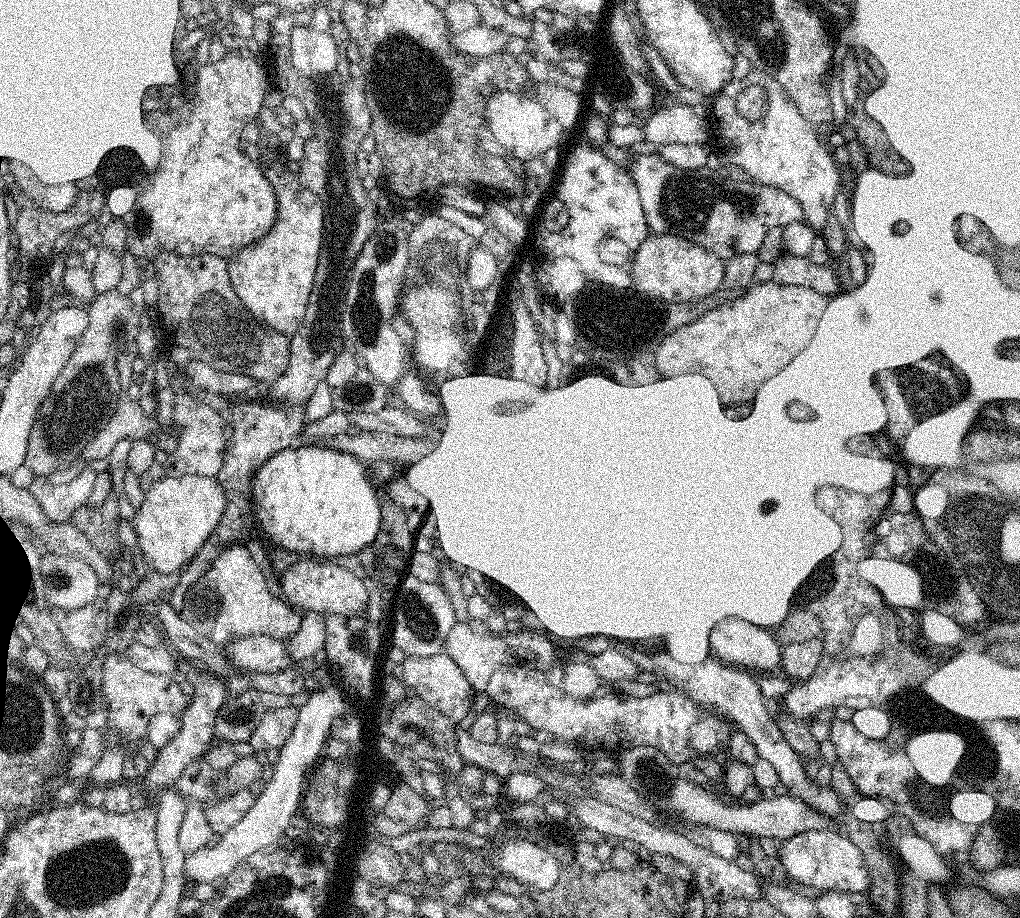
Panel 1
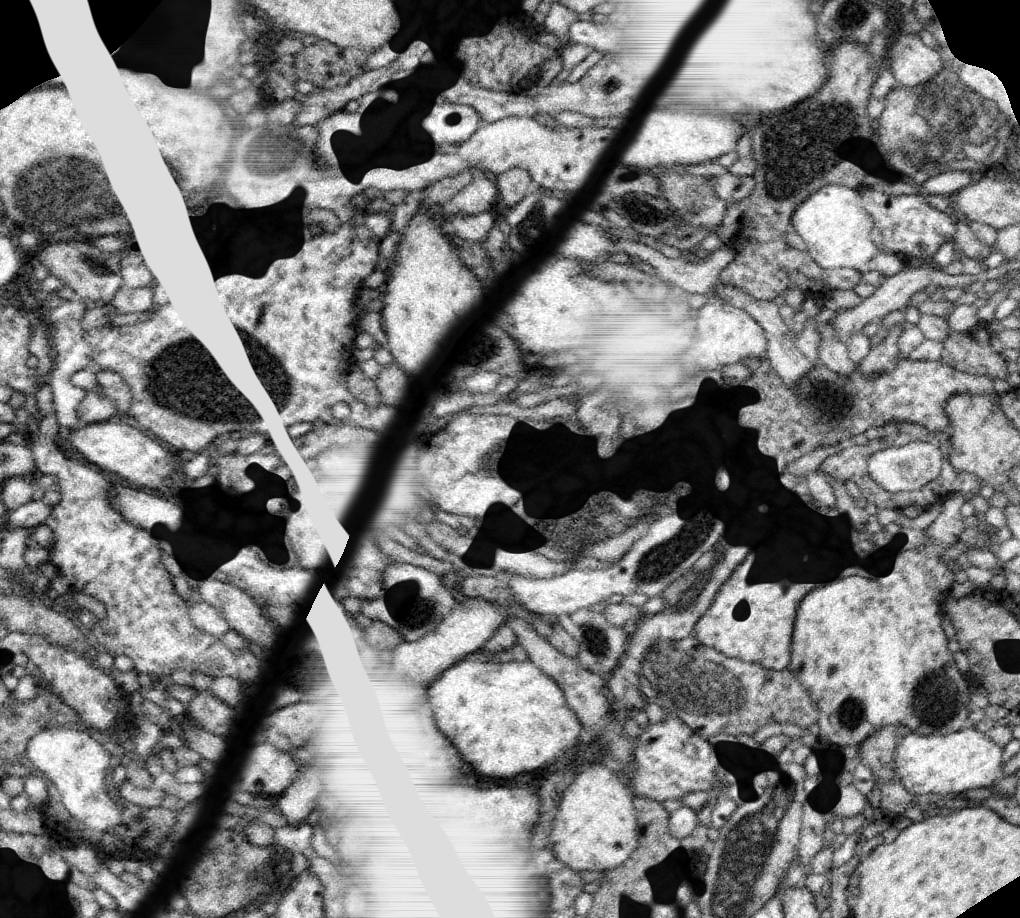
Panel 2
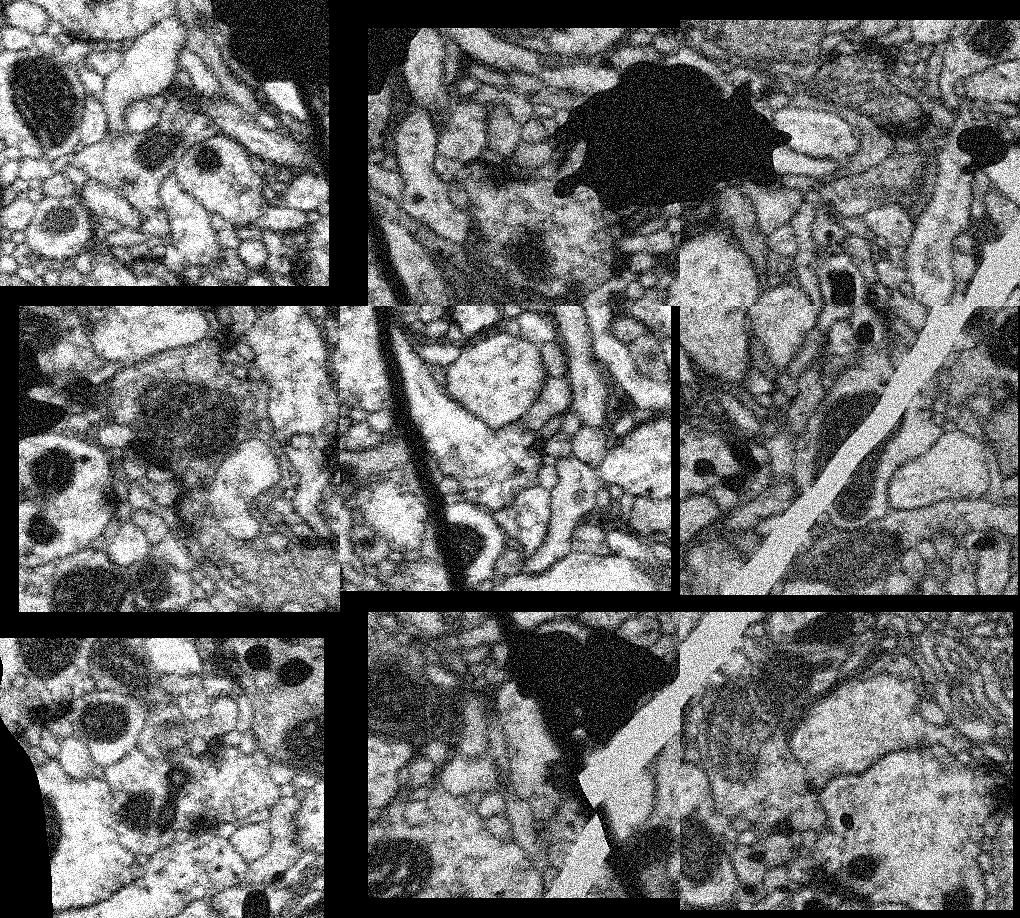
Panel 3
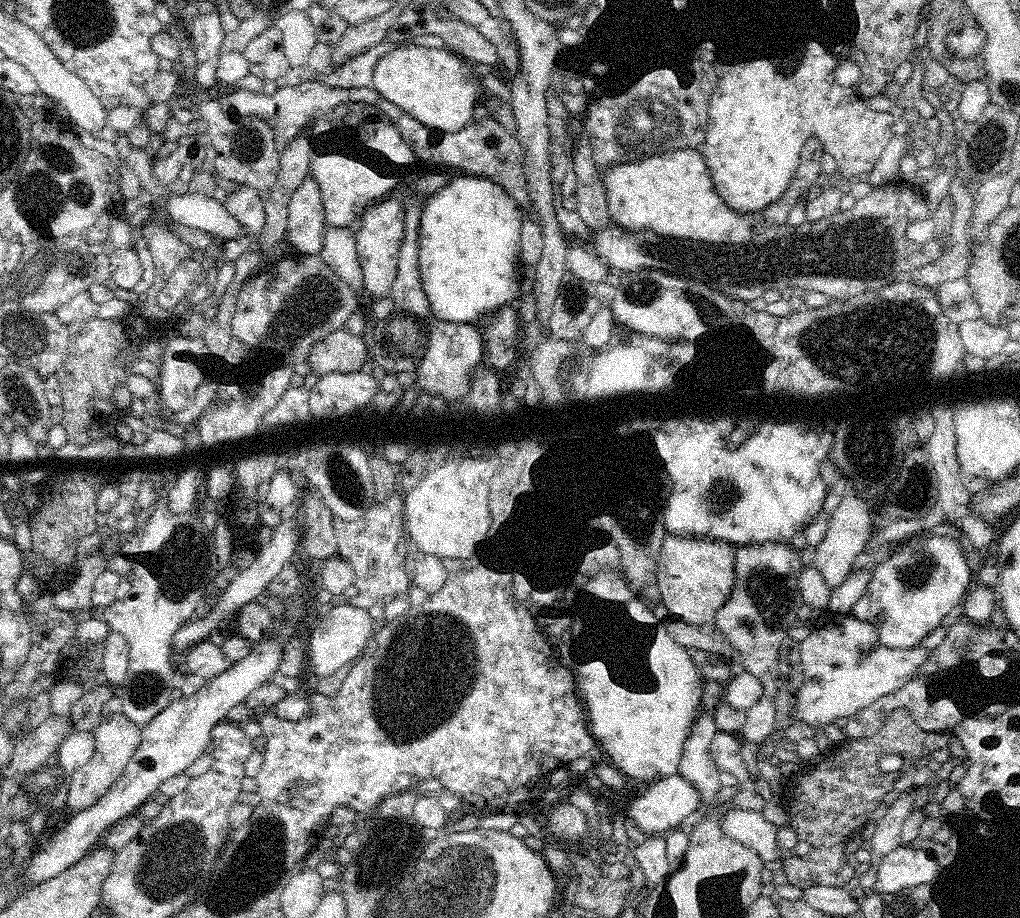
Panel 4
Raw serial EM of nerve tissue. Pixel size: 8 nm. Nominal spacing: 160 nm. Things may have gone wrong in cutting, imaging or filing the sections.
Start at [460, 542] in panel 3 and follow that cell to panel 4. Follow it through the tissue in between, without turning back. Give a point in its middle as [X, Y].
[338, 397]

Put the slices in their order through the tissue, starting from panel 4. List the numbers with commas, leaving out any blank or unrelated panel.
4, 1, 2, 3

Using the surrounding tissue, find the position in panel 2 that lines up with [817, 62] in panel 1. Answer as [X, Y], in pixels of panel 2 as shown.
[614, 67]

